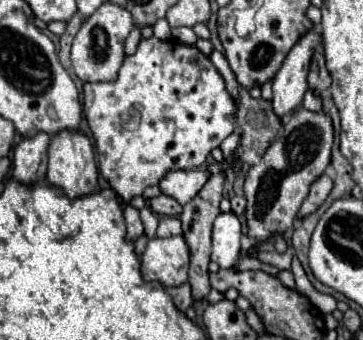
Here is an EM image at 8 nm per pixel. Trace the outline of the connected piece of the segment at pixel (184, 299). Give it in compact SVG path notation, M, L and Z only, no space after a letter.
M185 282L183 286L167 288L167 292L171 294L171 298L173 298L175 306L177 306L181 312L185 312L185 310L193 304L193 298L191 298L191 286L189 286L189 282Z

